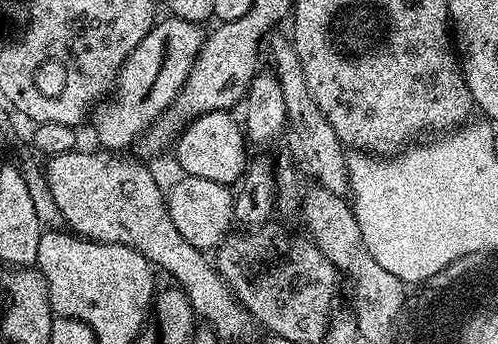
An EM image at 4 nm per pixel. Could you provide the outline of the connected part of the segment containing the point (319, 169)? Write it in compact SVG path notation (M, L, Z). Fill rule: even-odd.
M273 33L267 39L267 59L271 62L271 70L277 74L279 85L283 85L283 101L287 109L287 127L297 138L301 146L301 155L305 163L317 179L316 182L327 188L331 193L344 196L349 191L349 170L345 164L347 158L346 148L341 138L331 129L331 121L323 117L323 109L315 105L315 97L311 97L311 89L307 89L307 81L303 77L303 65L299 65L297 51L292 42L278 33Z

